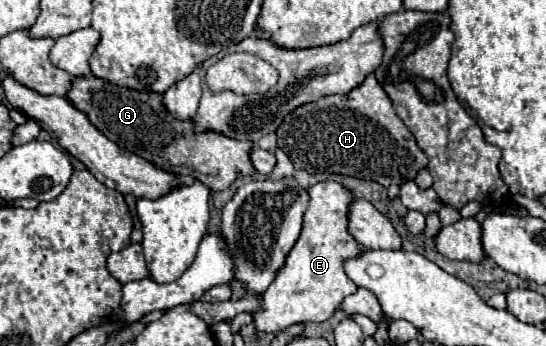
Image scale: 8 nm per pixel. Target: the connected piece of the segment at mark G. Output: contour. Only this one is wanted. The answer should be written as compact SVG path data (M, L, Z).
M77 76L67 90L67 100L111 142L169 174L201 180L211 190L225 190L237 176L249 176L255 172L249 160L249 150L253 148L249 140L233 140L211 130L197 132L193 120L181 122L167 112L163 94L159 92L137 92L97 76Z

